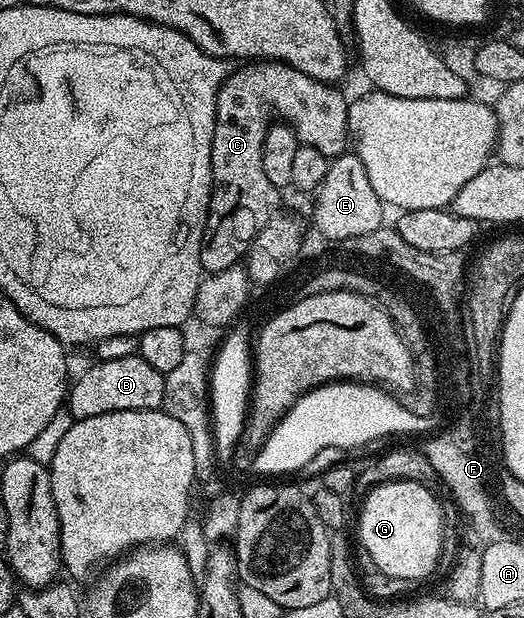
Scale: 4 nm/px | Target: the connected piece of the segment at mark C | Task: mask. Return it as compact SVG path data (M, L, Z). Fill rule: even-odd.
M252 61L241 67L244 67L241 71L233 75L231 72L218 89L212 142L212 196L208 206L208 220L204 226L204 240L200 246L200 266L208 273L237 266L247 256L254 237L258 237L266 221L270 221L275 211L281 210L282 203L276 200L277 192L262 167L263 143L272 114L276 114L276 117L291 127L303 146L318 149L318 153L335 157L345 154L350 147L349 100L344 99L339 86L308 77L289 63L279 61Z

